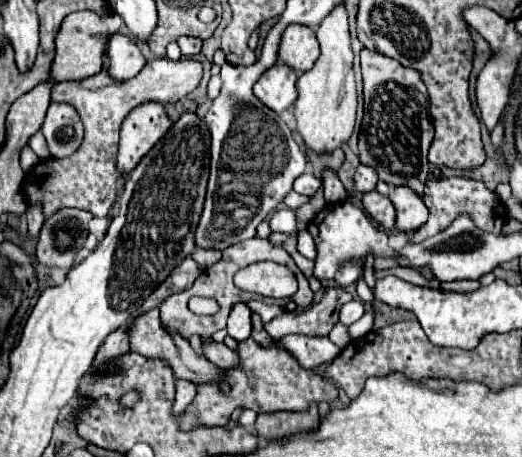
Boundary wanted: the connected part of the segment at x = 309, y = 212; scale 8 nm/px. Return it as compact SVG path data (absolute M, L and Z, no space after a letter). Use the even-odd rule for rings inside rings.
M319 188L313 196L313 200L303 204L301 208L297 209L297 230L303 230L307 228L308 222L310 222L325 206L325 200L323 200L323 188Z

